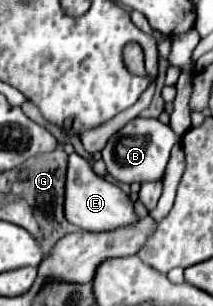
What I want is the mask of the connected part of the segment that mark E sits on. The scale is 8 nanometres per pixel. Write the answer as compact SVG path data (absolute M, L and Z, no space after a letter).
M72 153L68 157L68 173L66 173L66 193L64 193L64 215L68 221L84 231L112 231L124 225L136 223L136 213L132 207L132 201L128 195L114 183L106 181L104 177L98 177L92 171L92 165L80 157L78 153Z

